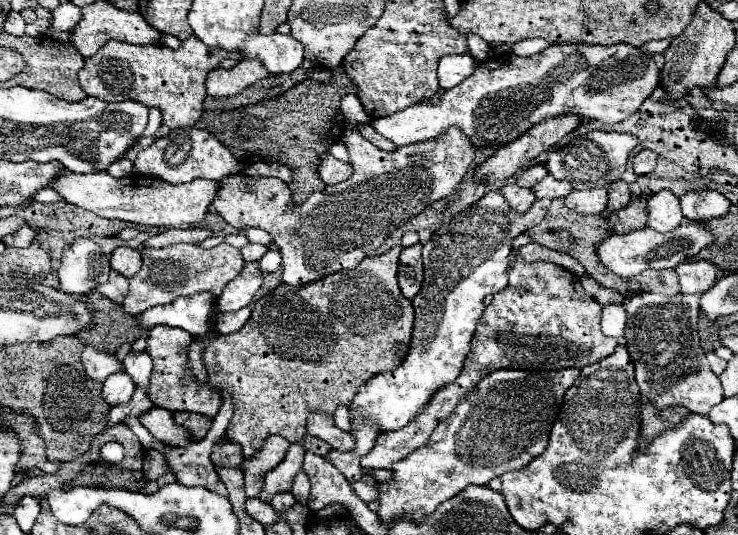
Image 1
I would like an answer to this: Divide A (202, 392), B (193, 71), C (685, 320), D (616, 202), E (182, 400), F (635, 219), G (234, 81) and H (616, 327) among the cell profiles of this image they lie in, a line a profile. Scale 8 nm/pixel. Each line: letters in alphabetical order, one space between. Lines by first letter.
A E
B
C
D
F
G
H

